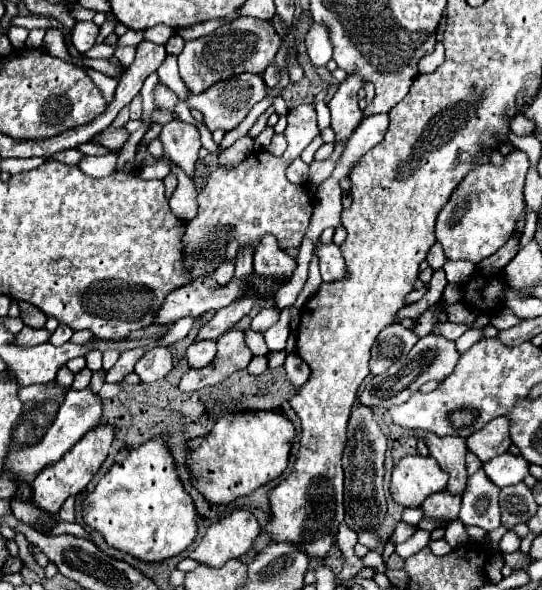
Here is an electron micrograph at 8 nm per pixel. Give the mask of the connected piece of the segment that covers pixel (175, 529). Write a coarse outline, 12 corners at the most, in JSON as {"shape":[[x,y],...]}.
{"shape":[[166,438],[118,460],[82,504],[142,562],[184,552],[198,512]]}

